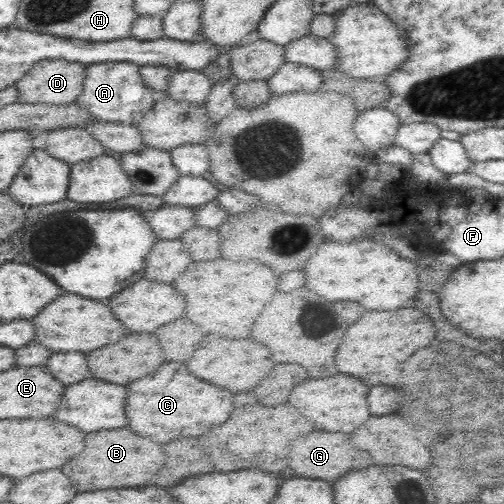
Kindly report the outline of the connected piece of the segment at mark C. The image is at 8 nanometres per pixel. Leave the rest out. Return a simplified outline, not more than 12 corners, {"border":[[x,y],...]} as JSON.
{"border":[[168,362],[128,386],[130,428],[170,442],[228,420],[234,394]]}

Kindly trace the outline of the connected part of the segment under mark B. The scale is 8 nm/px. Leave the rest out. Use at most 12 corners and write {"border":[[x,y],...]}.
{"border":[[130,428],[86,434],[70,460],[80,492],[144,486],[162,446]]}

